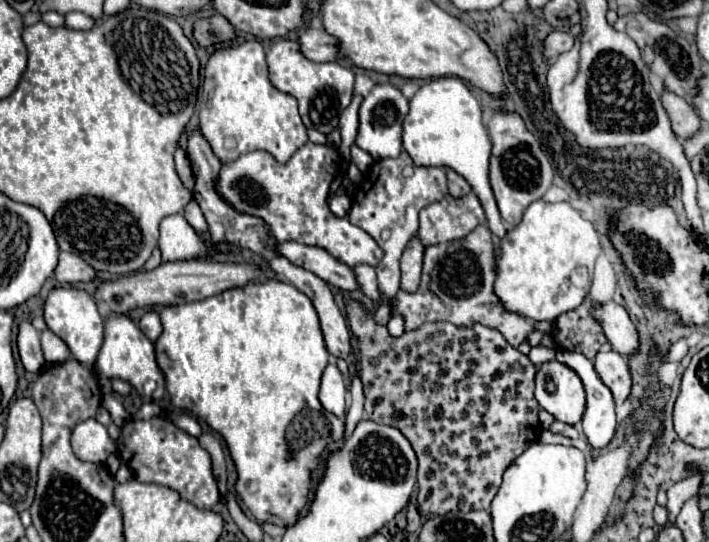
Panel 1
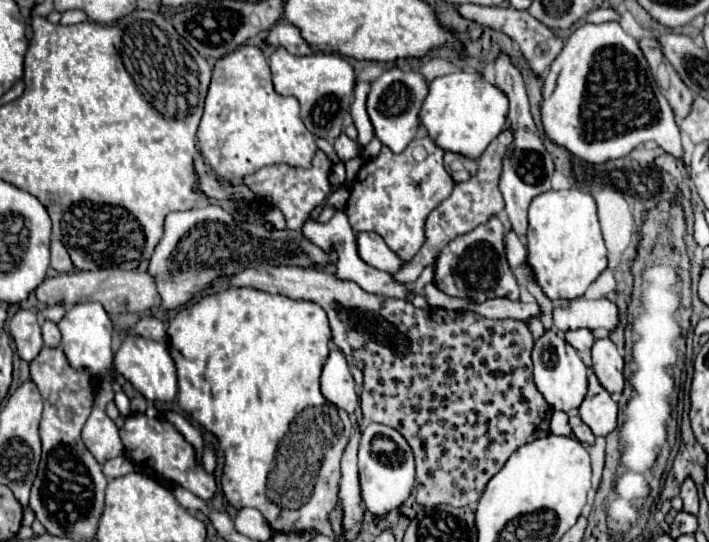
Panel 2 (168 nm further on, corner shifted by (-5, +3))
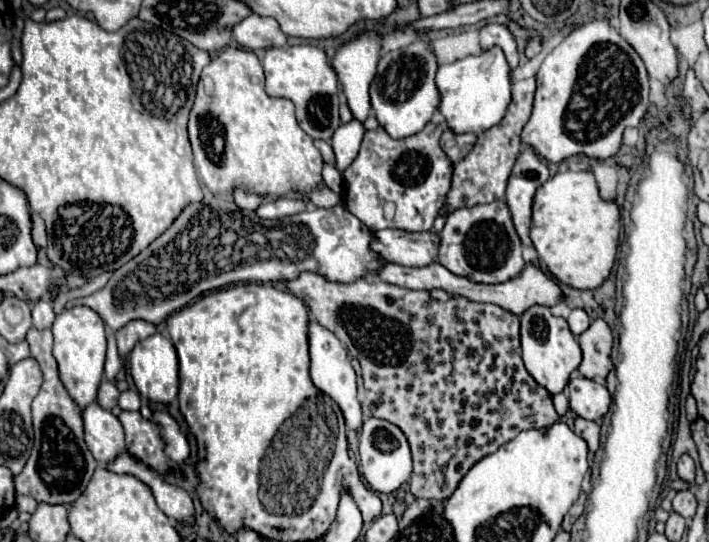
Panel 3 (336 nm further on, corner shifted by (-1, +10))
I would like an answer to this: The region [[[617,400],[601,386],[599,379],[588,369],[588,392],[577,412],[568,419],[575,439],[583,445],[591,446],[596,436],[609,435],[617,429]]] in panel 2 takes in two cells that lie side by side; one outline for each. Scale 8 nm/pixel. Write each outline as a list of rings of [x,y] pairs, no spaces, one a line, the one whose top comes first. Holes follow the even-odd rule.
[[[588,369],[588,392],[577,413],[581,420],[589,427],[593,435],[609,435],[617,429],[618,405],[617,400],[601,386],[599,379]]]
[[[573,412],[570,414],[570,418],[568,419],[571,431],[574,434],[575,439],[579,440],[583,445],[591,446],[595,442],[595,435],[589,429],[587,425],[581,420],[577,412]]]

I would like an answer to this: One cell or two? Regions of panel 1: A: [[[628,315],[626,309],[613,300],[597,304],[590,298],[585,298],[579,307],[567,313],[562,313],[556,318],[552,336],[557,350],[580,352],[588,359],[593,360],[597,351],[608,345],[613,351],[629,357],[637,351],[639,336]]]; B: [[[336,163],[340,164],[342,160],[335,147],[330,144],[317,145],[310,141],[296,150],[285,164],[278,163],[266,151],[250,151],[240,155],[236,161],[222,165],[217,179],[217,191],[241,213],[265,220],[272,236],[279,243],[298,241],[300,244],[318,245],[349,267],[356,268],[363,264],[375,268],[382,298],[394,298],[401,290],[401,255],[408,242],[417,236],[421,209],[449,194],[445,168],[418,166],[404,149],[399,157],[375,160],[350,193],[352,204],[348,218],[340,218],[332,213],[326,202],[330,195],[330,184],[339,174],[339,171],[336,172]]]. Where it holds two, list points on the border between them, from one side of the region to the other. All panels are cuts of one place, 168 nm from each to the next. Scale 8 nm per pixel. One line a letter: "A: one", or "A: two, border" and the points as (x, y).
A: two, border (596, 303), (590, 308), (589, 312), (601, 327), (607, 344)
B: two, border (348, 218), (353, 224), (362, 228), (381, 249), (382, 257), (374, 267)

